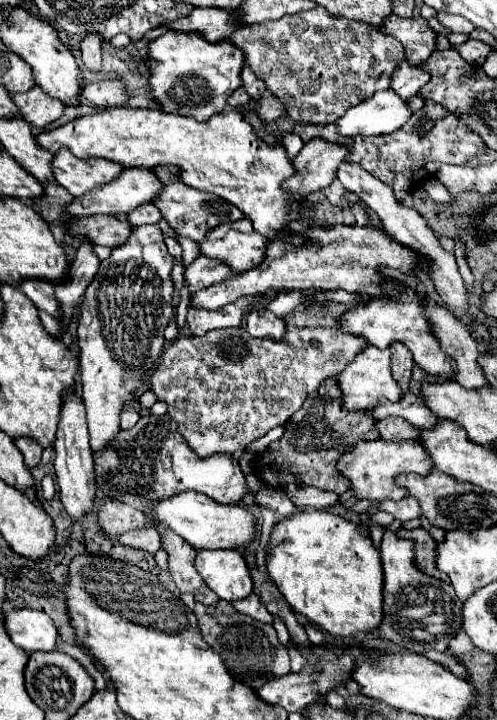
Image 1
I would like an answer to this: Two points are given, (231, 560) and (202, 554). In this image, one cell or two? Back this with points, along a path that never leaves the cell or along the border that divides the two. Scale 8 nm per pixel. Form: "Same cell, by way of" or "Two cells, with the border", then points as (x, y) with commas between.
Same cell, by way of (219, 554)

